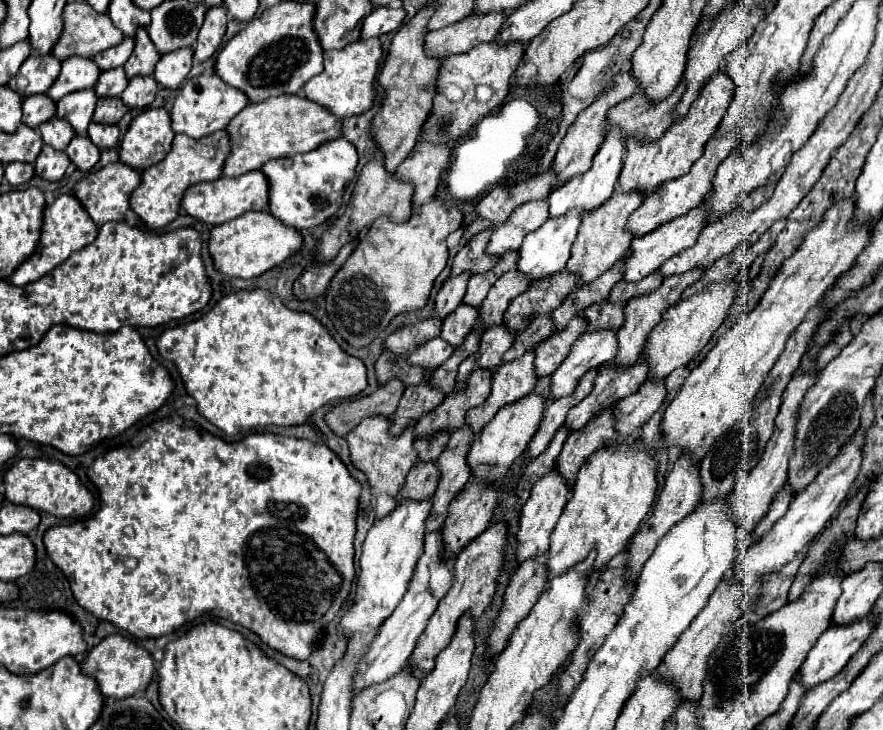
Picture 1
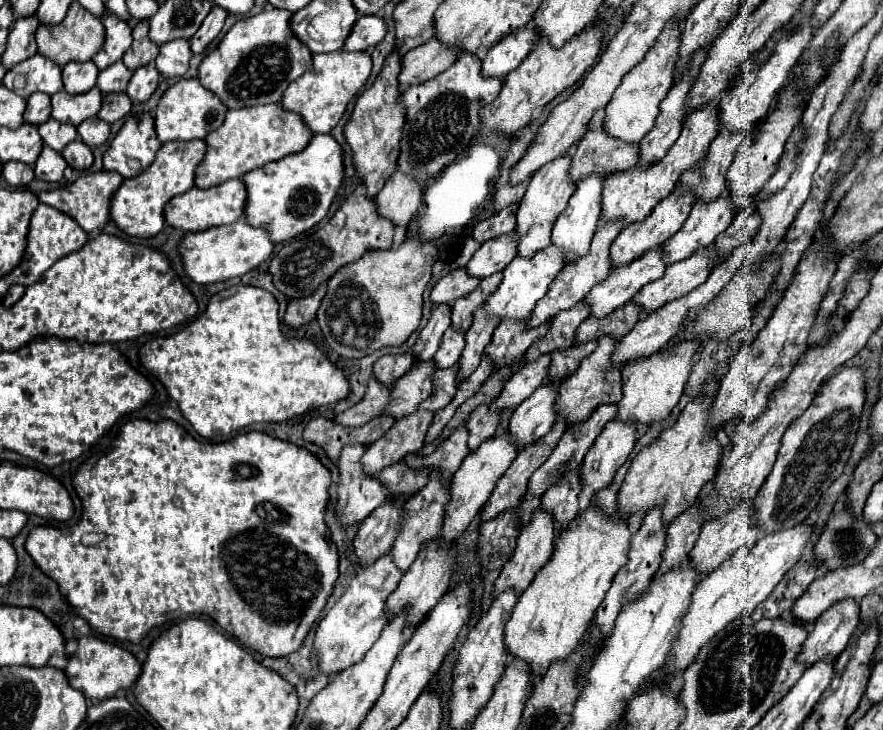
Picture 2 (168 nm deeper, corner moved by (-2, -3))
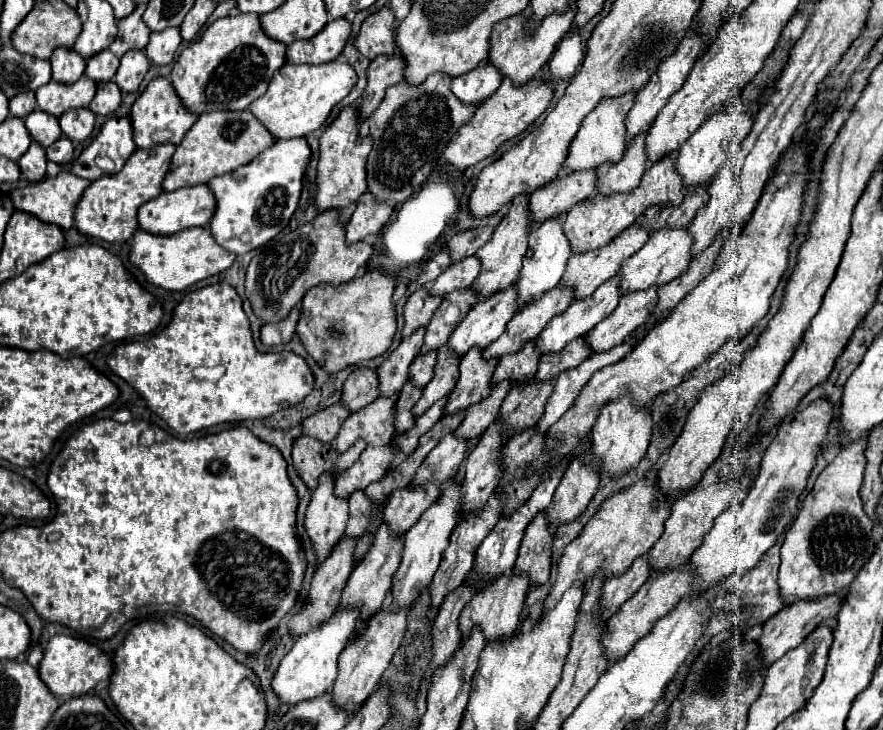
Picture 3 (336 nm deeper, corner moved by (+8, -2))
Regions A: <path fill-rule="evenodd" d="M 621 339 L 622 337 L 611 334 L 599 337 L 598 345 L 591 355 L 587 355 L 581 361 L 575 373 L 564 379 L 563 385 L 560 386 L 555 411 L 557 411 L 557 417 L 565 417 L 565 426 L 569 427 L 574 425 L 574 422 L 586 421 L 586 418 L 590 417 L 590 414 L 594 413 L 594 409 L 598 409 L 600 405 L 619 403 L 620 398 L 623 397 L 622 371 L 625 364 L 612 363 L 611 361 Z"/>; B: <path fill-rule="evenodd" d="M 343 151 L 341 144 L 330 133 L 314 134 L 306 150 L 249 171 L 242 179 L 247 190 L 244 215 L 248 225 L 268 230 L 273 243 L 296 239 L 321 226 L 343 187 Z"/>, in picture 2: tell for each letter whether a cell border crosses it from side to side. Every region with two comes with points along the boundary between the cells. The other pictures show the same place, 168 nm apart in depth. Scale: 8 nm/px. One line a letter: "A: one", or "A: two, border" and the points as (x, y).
A: one
B: one

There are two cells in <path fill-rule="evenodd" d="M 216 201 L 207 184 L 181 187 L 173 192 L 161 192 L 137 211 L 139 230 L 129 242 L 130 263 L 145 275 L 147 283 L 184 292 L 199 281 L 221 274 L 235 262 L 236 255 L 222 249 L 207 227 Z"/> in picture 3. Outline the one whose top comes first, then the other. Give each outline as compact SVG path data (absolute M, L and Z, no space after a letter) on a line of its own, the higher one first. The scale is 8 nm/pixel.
M207 184L181 187L173 192L161 192L155 199L147 201L138 209L138 227L139 230L153 235L171 235L190 227L207 227L215 212L215 205L213 192Z
M190 227L171 235L153 235L138 230L132 237L128 244L130 263L142 271L147 283L166 291L184 292L199 281L229 269L236 258L216 243L208 227Z

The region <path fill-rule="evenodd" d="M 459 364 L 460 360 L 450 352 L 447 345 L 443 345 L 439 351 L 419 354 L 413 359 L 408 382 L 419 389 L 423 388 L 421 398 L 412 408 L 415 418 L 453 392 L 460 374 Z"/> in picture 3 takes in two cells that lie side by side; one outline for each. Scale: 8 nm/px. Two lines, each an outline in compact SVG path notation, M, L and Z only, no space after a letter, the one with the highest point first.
M443 345L438 352L434 376L423 388L421 398L413 405L412 413L415 418L423 415L436 401L448 397L458 380L460 360Z
M438 350L429 351L423 355L418 355L411 362L408 382L419 389L431 381L434 376L435 365L438 357Z

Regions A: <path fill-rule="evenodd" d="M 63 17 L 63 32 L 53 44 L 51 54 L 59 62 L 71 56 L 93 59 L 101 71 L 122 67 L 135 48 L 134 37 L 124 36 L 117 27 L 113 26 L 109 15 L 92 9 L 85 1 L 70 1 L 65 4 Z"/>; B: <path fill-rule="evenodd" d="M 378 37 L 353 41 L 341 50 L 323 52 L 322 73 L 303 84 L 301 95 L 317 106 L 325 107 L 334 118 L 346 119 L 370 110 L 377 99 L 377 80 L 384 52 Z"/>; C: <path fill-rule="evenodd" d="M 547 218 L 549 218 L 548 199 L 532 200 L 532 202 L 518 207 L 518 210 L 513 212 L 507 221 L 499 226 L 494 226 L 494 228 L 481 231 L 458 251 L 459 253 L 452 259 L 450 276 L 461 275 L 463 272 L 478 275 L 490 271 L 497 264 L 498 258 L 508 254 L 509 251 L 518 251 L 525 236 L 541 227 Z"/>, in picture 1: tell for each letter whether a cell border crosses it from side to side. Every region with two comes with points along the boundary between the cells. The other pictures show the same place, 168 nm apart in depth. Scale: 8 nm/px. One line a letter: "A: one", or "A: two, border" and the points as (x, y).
A: two, border (124, 36), (114, 46), (98, 52), (92, 58)
B: one
C: two, border (492, 228), (484, 251), (497, 258)

